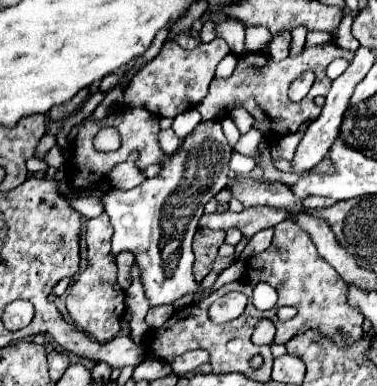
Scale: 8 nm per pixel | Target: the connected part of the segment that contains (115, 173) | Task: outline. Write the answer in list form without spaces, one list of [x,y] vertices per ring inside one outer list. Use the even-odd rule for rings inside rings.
[[[133,152],[129,156],[129,160],[125,163],[121,163],[119,167],[115,167],[111,173],[109,173],[109,181],[113,187],[119,187],[119,189],[131,189],[131,187],[137,187],[139,183],[145,181],[145,175],[141,169],[137,169],[135,161],[138,158],[138,152]]]

